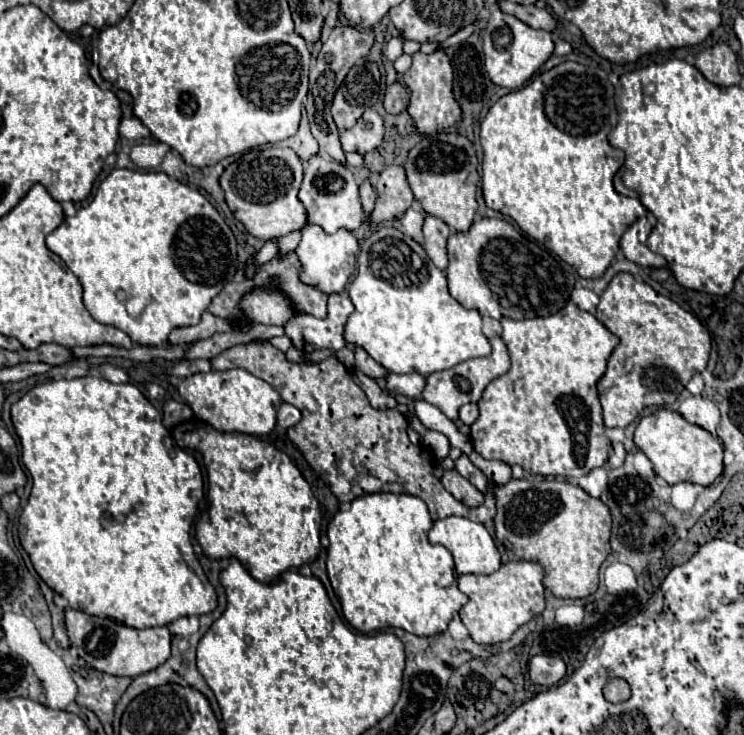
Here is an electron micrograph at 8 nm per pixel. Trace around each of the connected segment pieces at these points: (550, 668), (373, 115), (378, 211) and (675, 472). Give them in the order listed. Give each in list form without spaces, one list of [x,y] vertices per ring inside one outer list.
[[[539,654],[530,660],[530,680],[534,684],[558,684],[566,674],[566,664],[554,654]]]
[[[368,108],[352,128],[346,128],[340,134],[340,142],[342,142],[344,152],[366,154],[380,146],[382,136],[384,136],[382,116],[376,110]]]
[[[386,166],[376,184],[376,206],[368,216],[370,224],[380,224],[402,216],[414,202],[410,184],[404,176],[404,166]]]
[[[660,408],[638,422],[634,430],[634,444],[650,458],[654,472],[668,484],[692,482],[710,486],[724,470],[722,444],[708,430],[688,424],[678,412],[668,408]]]

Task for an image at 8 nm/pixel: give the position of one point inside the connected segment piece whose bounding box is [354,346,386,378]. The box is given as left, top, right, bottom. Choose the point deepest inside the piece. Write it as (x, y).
(370, 367)

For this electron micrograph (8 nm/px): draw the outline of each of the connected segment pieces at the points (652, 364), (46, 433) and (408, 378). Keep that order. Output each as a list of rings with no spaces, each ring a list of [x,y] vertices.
[[[616,274],[616,276],[612,278],[612,282],[608,284],[608,288],[606,288],[604,294],[600,296],[600,304],[598,304],[598,308],[596,308],[596,318],[598,318],[612,334],[616,334],[616,336],[620,338],[620,344],[612,350],[612,354],[610,354],[610,358],[608,358],[606,372],[604,372],[604,374],[600,376],[600,380],[598,380],[598,396],[600,396],[602,418],[604,418],[604,424],[606,424],[606,426],[626,428],[630,422],[636,420],[636,416],[638,416],[646,406],[668,406],[668,404],[672,404],[672,402],[678,398],[678,394],[686,388],[688,380],[690,380],[696,372],[702,372],[702,370],[706,368],[706,364],[708,364],[708,354],[710,354],[710,334],[708,334],[708,330],[706,330],[692,314],[688,314],[686,310],[682,310],[676,302],[672,302],[672,300],[666,298],[666,296],[660,296],[660,294],[654,292],[646,282],[636,280],[632,274]]]
[[[84,376],[74,380],[50,380],[44,384],[34,386],[28,390],[18,402],[10,408],[14,430],[22,444],[22,462],[28,468],[32,476],[32,492],[28,498],[26,508],[20,516],[20,544],[30,554],[34,570],[40,574],[40,578],[60,596],[64,596],[72,608],[82,610],[90,616],[106,616],[112,618],[124,626],[132,628],[148,628],[148,626],[166,626],[182,616],[202,616],[216,608],[216,592],[208,578],[204,576],[204,570],[200,562],[194,556],[192,544],[190,544],[190,526],[194,522],[198,502],[204,496],[204,482],[202,472],[194,456],[186,450],[182,450],[170,432],[162,424],[162,414],[146,400],[146,396],[140,392],[134,384],[112,384],[104,378],[96,376]]]
[[[388,372],[388,376],[386,376],[386,388],[392,394],[402,394],[406,398],[420,398],[424,384],[426,384],[426,380],[418,372],[412,372],[412,374]]]

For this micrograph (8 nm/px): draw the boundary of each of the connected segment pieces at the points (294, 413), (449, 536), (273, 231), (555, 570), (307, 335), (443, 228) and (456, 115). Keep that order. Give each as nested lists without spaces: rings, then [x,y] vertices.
[[[284,402],[280,406],[280,410],[278,410],[278,426],[282,426],[282,428],[290,428],[290,426],[298,424],[300,418],[302,418],[300,410],[296,406],[292,406],[292,404]]]
[[[448,516],[448,518],[436,520],[432,530],[428,532],[428,540],[432,544],[446,546],[452,552],[458,574],[492,574],[502,564],[500,562],[500,552],[498,552],[498,548],[494,544],[492,536],[488,534],[488,530],[480,522],[472,522],[468,518]]]
[[[290,148],[250,150],[234,160],[220,176],[220,186],[226,194],[226,204],[242,222],[248,234],[264,242],[300,230],[306,224],[306,208],[298,200],[302,184],[302,162]]]
[[[468,456],[456,460],[456,470],[482,494],[492,490],[496,498],[496,538],[518,558],[544,568],[544,586],[556,598],[586,598],[598,588],[600,564],[610,554],[610,512],[608,506],[588,496],[578,484],[548,476],[544,480],[510,478],[504,486],[492,486]]]
[[[332,294],[328,298],[328,314],[326,318],[316,318],[312,314],[294,312],[288,320],[286,336],[294,342],[298,350],[322,350],[328,348],[332,352],[346,346],[344,328],[346,320],[352,314],[354,306],[346,294]]]
[[[426,214],[424,220],[424,250],[428,254],[428,258],[440,268],[446,270],[448,266],[448,256],[446,256],[446,240],[450,236],[450,228],[444,220],[440,220],[438,216]]]
[[[416,52],[412,60],[414,62],[410,70],[402,78],[404,78],[404,84],[410,88],[408,112],[414,118],[418,132],[430,134],[438,128],[454,126],[460,120],[460,106],[452,98],[452,66],[448,56],[444,52],[434,52],[428,56],[422,52]]]

